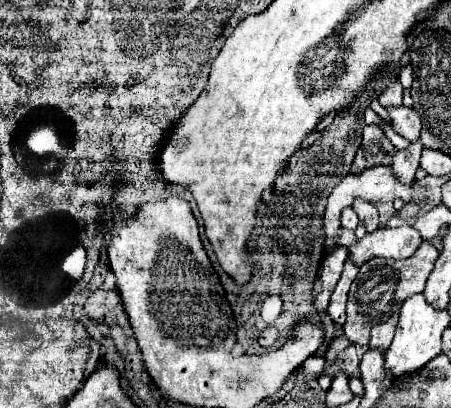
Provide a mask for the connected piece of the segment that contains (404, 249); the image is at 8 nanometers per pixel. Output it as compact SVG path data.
M411 225L403 227L385 227L373 233L367 233L361 241L349 245L349 259L361 267L367 259L385 257L385 259L403 259L417 251L421 237Z

